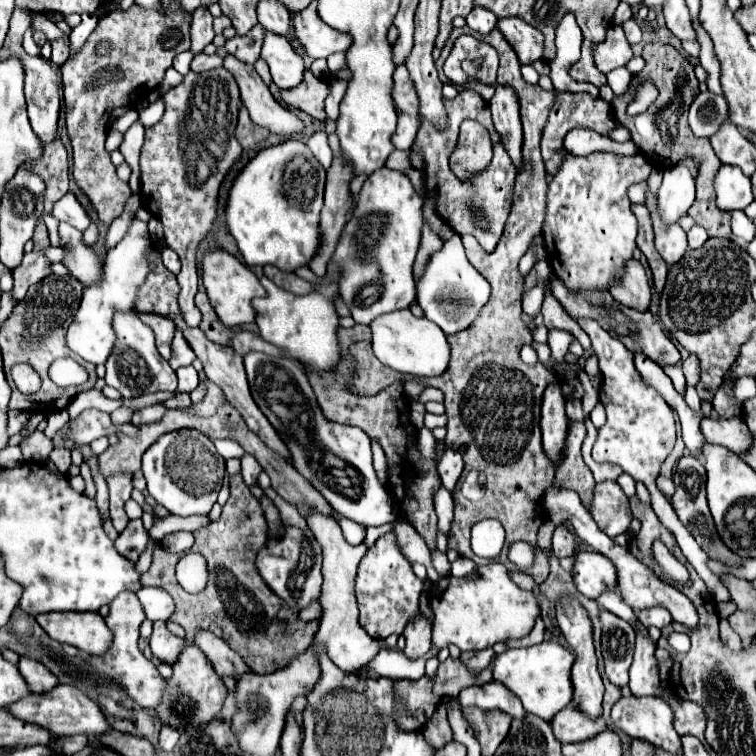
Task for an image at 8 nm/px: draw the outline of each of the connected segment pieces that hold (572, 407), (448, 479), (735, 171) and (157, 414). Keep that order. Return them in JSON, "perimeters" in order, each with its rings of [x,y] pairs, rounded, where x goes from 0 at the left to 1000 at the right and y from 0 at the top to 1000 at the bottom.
{"perimeters":[[[[750,529],[750,550],[755,558],[774,558],[776,556],[769,529]]],[[[589,593],[583,608],[581,608],[581,616],[578,616],[578,624],[583,630],[583,638],[586,643],[599,653],[602,648],[602,640],[612,624],[612,606],[607,598],[597,595],[597,593]]],[[[956,217],[946,235],[948,272],[954,278],[983,278],[996,267],[993,238],[975,220]]],[[[205,534],[205,537],[197,537],[197,540],[189,540],[184,545],[176,548],[173,553],[173,561],[194,561],[194,558],[205,558],[210,553],[216,553],[216,548],[221,545],[221,540],[216,534]]]]}

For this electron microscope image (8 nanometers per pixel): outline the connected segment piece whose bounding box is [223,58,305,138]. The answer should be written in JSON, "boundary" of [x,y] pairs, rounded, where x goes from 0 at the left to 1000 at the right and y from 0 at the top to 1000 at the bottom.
{"boundary":[[[298,77],[295,87],[311,101],[319,119],[319,135],[329,146],[337,164],[377,183],[398,180],[403,175],[401,159],[361,130],[356,114],[343,103],[332,85],[316,82],[313,77]]]}

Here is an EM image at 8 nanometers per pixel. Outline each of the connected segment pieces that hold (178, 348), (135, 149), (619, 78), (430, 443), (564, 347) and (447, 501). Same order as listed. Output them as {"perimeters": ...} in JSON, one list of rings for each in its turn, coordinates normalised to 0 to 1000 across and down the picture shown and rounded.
{"perimeters":[[[[234,437],[234,439],[231,439],[231,447],[229,447],[229,471],[226,471],[226,476],[224,476],[226,487],[234,489],[234,487],[239,487],[239,484],[250,484],[255,476],[258,476],[258,466],[250,463],[242,442]]],[[[181,159],[168,175],[165,175],[165,185],[160,190],[160,201],[165,206],[165,214],[173,220],[173,233],[171,238],[171,246],[175,255],[185,254],[185,218],[184,218],[184,201],[187,201],[187,193],[189,193],[189,177],[192,177],[192,169],[189,164]]],[[[824,87],[824,90],[813,90],[811,95],[803,98],[803,111],[808,114],[808,119],[813,122],[813,127],[821,127],[829,122],[835,108],[835,95]]],[[[557,566],[557,569],[554,569],[554,593],[560,595],[560,603],[562,603],[562,606],[570,606],[573,590],[575,590],[573,571],[570,571],[567,566]]],[[[726,437],[724,455],[729,460],[729,475],[734,480],[741,481],[746,479],[755,450],[758,450],[758,444],[753,439],[747,439],[747,437]]],[[[586,643],[575,653],[575,677],[578,677],[578,685],[581,685],[581,690],[578,690],[581,704],[594,709],[597,690],[599,690],[599,659]]]]}

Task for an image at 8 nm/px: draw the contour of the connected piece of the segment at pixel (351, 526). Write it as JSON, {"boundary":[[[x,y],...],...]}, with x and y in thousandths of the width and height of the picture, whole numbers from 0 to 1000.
{"boundary":[[[451,685],[448,693],[451,693],[454,709],[462,720],[478,720],[480,717],[480,712],[483,712],[483,698],[480,696],[475,696],[472,690],[464,690],[459,685]]]}

